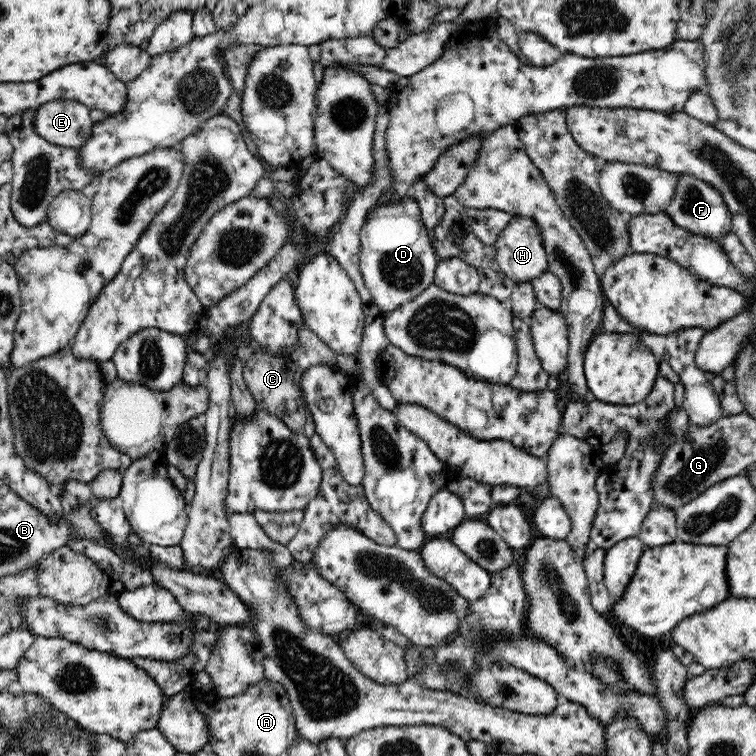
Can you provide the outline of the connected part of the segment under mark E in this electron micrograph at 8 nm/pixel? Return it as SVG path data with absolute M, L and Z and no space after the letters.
M78 101L47 102L36 109L34 130L52 145L76 149L92 130L90 109Z

